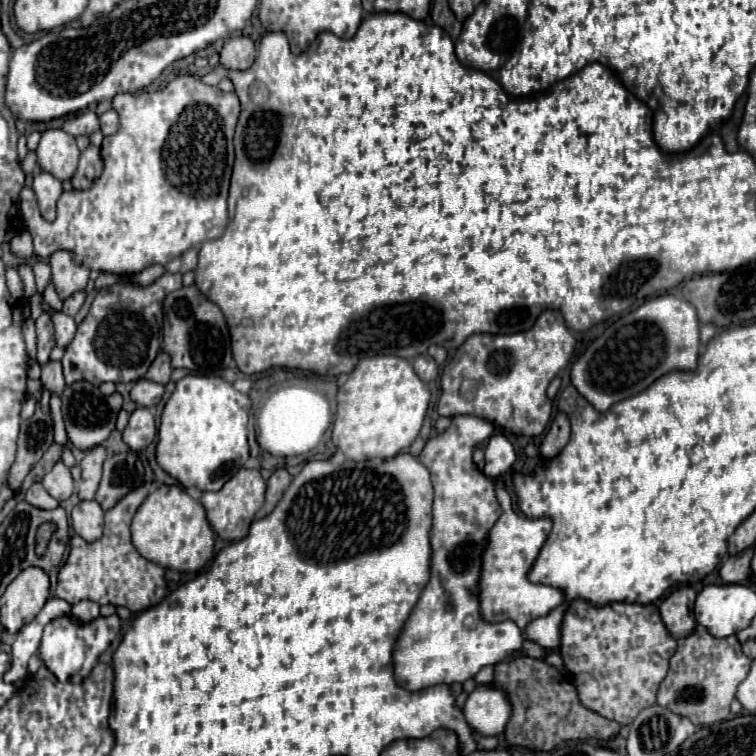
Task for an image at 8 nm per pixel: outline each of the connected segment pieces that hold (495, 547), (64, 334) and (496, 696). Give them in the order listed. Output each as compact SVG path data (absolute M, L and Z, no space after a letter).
M502 504L502 510L500 522L496 522L496 526L492 528L492 542L488 544L488 550L484 552L484 578L480 578L480 608L484 610L484 620L500 622L504 618L512 618L520 626L520 630L524 630L530 620L546 616L554 608L564 604L564 592L560 588L546 586L546 584L534 584L528 580L528 572L532 570L532 566L546 542L546 536L552 530L552 520L550 518L530 520L522 514L516 514L511 504Z
M46 308L46 312L50 314L52 324L54 324L54 330L56 330L56 344L58 344L60 348L66 348L68 342L72 342L74 334L76 334L74 318L72 318L72 316L66 316L64 312L56 312L56 310L52 310L52 308Z
M478 684L464 704L466 722L482 736L502 734L510 714L512 706L506 692L488 684Z

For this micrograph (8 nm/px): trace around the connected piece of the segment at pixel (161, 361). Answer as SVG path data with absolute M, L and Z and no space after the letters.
M160 352L156 356L156 362L152 362L146 378L154 380L158 384L168 384L170 382L170 374L172 374L172 366L170 366L170 356L166 352Z

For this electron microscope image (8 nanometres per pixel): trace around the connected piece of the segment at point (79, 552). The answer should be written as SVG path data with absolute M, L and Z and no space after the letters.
M144 484L138 490L132 490L132 494L126 494L112 510L108 510L104 516L104 536L100 540L86 542L80 536L72 538L70 556L58 574L58 598L68 604L92 600L98 604L126 606L130 612L140 612L158 604L166 596L164 568L142 558L130 542L130 522L148 492L150 484Z

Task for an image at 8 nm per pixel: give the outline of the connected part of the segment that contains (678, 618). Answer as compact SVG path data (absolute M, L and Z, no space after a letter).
M680 586L672 590L664 602L660 604L660 616L674 638L684 638L696 626L696 618L692 614L692 602L696 600L696 592L690 586Z

